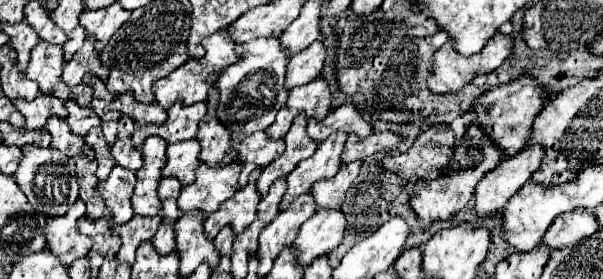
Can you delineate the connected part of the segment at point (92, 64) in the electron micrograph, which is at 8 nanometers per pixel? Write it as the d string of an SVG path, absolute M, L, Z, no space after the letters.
M90 35L86 41L84 41L84 47L64 65L64 73L62 73L62 79L66 85L78 85L82 83L82 77L86 73L94 73L98 75L102 81L108 79L110 71L108 67L100 61L100 53L94 49L94 43L96 39Z

